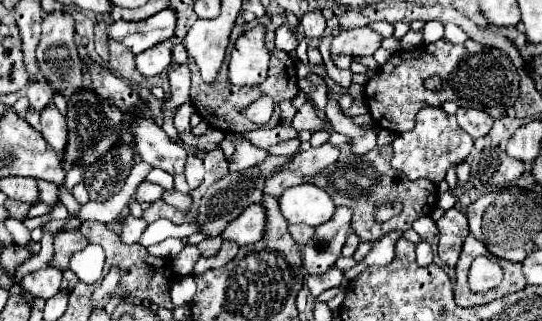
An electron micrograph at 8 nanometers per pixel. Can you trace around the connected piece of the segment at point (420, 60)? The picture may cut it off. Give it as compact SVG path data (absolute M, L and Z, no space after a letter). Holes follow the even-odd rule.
M443 39L429 43L429 45L409 49L409 51L399 49L397 53L393 53L391 59L379 69L379 73L365 83L365 93L363 93L363 99L369 107L375 127L387 129L393 133L411 131L415 127L415 115L423 107L441 107L441 103L445 103L445 101L455 101L459 107L481 109L481 111L489 113L493 119L499 119L499 117L507 115L507 109L513 107L517 97L519 97L519 75L517 75L517 69L513 67L511 59L501 49L491 49L491 47L485 47L475 41L467 41L463 45L453 45ZM431 75L443 77L441 93L431 93L423 87L423 79L427 79Z

